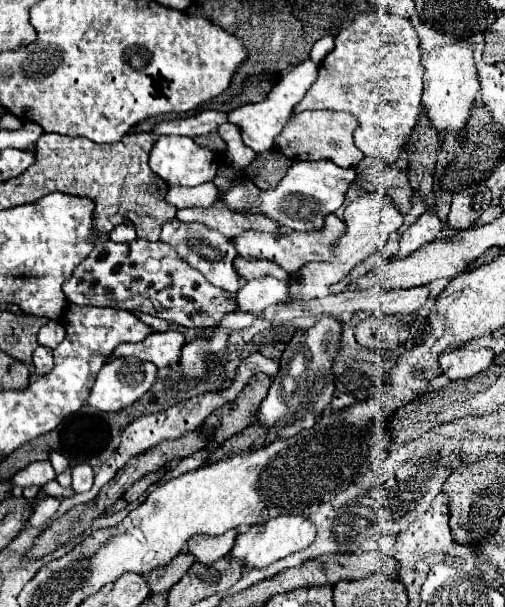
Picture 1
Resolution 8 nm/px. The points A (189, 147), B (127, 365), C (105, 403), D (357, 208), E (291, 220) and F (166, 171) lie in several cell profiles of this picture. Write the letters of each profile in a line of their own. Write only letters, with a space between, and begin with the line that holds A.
A F
B C
D
E

